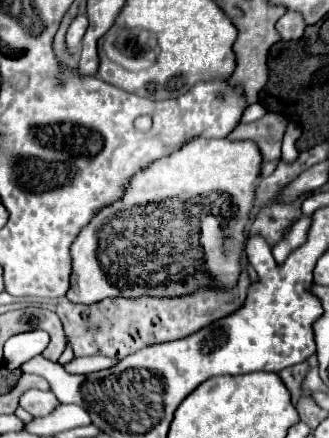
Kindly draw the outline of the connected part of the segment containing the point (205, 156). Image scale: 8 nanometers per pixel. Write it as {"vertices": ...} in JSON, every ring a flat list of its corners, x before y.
{"vertices":[[193,138,177,154,165,156,153,162,153,166,137,172,121,200,99,210,73,242,73,278,67,300,73,304,95,304,117,296,179,298,205,286,223,290,235,288,241,274,245,226,253,208,261,162,263,154,253,140]]}

